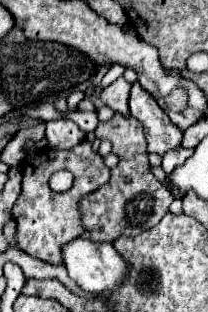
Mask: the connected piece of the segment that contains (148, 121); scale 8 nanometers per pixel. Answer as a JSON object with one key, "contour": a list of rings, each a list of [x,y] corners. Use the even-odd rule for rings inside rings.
{"contour":[[[138,83],[132,85],[130,111],[132,117],[138,119],[144,127],[144,135],[148,139],[148,153],[164,155],[166,151],[180,147],[182,131],[166,117],[154,97],[150,97]]]}

